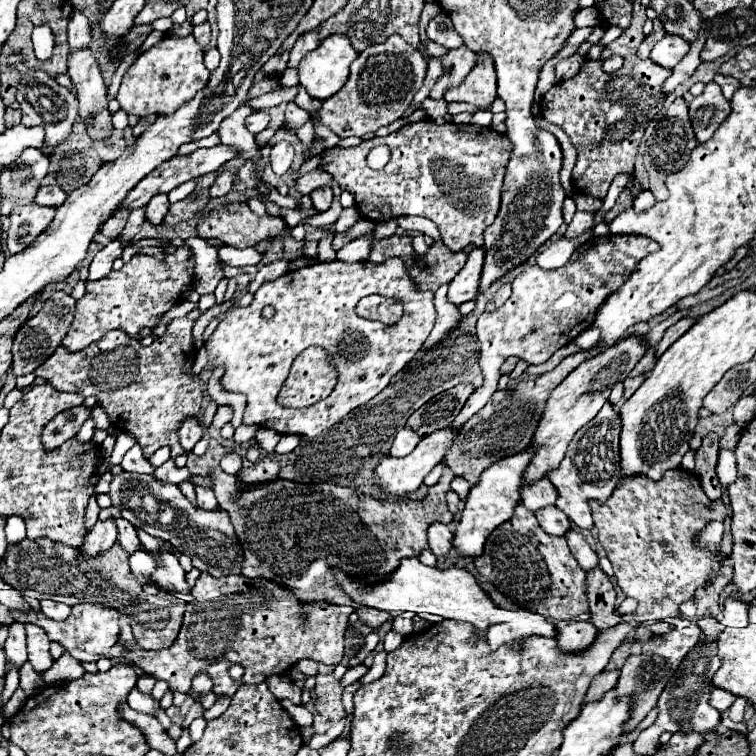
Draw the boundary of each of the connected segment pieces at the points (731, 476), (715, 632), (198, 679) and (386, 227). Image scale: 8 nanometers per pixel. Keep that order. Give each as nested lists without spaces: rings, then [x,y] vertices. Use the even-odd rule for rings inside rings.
[[[720,449],[716,471],[718,471],[722,489],[726,489],[732,481],[736,481],[736,451],[734,449]]]
[[[712,617],[698,619],[698,621],[696,621],[696,625],[702,629],[702,633],[704,633],[704,637],[706,637],[708,641],[716,641],[716,639],[720,637],[720,633],[724,631],[724,627],[722,627],[716,619],[712,619]]]
[[[200,673],[200,675],[196,675],[196,677],[194,677],[194,681],[192,681],[192,689],[194,689],[200,697],[204,697],[206,693],[210,693],[210,691],[212,691],[212,679],[210,679],[208,675]]]
[[[390,219],[390,221],[378,221],[378,223],[374,225],[374,239],[384,239],[384,237],[394,235],[396,227],[398,227],[396,219]]]

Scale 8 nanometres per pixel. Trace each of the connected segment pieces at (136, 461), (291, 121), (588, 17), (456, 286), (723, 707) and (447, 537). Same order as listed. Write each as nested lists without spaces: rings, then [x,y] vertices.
[[[134,445],[132,449],[128,449],[124,453],[120,467],[124,471],[132,471],[132,473],[154,473],[154,467],[148,463],[148,459],[140,451],[140,445]]]
[[[288,103],[288,107],[286,107],[286,125],[288,125],[288,133],[296,135],[298,127],[304,125],[308,119],[310,119],[310,115],[308,115],[304,109],[300,109],[300,107],[294,105],[294,103]]]
[[[588,7],[588,9],[580,9],[575,17],[574,23],[577,28],[581,27],[594,27],[598,23],[598,13],[594,7]]]
[[[474,247],[468,253],[466,265],[458,271],[458,275],[452,279],[448,285],[448,301],[454,305],[460,305],[464,301],[472,301],[478,295],[478,279],[480,279],[480,269],[484,263],[484,251]]]
[[[718,687],[712,689],[712,707],[716,707],[718,711],[728,711],[730,705],[734,703],[734,699],[736,699],[736,695],[726,693],[726,689],[718,689]]]
[[[432,523],[428,527],[428,545],[436,557],[446,555],[452,549],[452,533],[444,523]]]

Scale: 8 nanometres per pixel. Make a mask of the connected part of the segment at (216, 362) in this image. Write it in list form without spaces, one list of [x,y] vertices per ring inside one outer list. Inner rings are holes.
[[[400,257],[378,265],[370,261],[344,263],[338,259],[306,265],[264,283],[248,307],[230,309],[220,319],[204,343],[208,353],[206,367],[210,371],[224,367],[224,375],[220,377],[222,387],[248,397],[244,423],[268,427],[282,435],[294,433],[312,439],[336,425],[352,409],[376,397],[416,357],[436,321],[432,297],[432,291],[422,291],[414,283]],[[372,293],[400,299],[404,305],[402,319],[394,325],[384,325],[358,317],[356,303]],[[264,305],[276,309],[270,321],[264,321],[260,315]],[[308,347],[322,347],[328,353],[330,363],[338,369],[338,385],[324,401],[304,409],[276,405],[276,395],[288,377],[288,367]]]

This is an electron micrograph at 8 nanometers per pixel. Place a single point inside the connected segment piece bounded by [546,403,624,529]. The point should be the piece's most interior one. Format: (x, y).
(591, 469)

